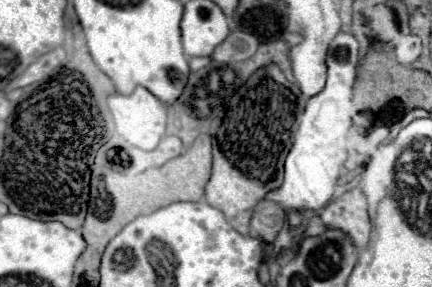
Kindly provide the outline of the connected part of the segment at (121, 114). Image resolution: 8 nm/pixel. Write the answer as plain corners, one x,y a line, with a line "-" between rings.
136,88
130,96
122,96
122,94
114,94
108,98
108,110
114,118
116,124
116,132
120,136
124,136
132,146
140,148
140,150
154,150
160,140
166,134
166,114
168,108
156,98
152,96
146,88

